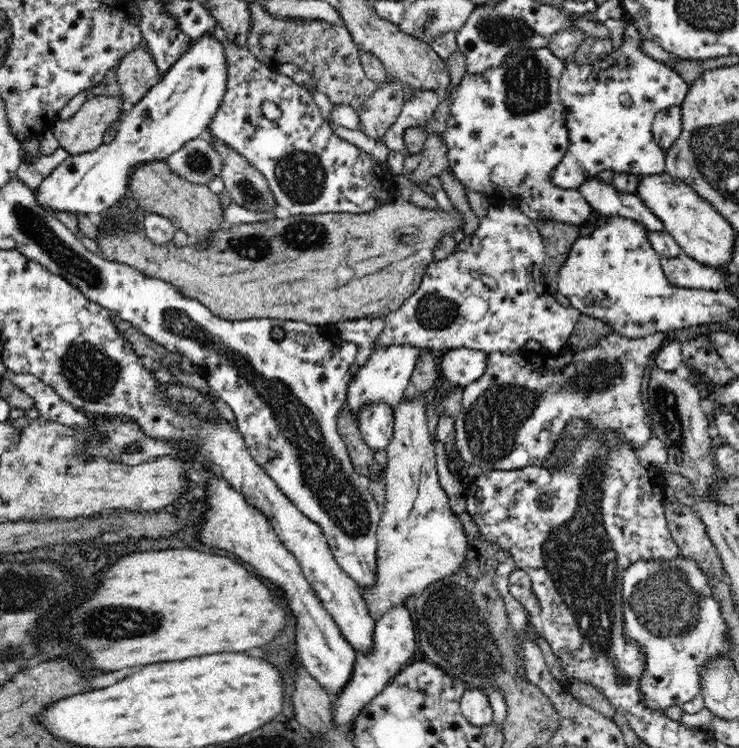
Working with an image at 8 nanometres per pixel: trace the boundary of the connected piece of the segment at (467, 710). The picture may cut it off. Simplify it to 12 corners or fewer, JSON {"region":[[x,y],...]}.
{"region":[[468,687],[460,702],[461,714],[482,729],[493,722],[488,695]]}

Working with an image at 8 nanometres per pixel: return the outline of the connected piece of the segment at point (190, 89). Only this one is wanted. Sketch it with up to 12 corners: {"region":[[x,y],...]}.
{"region":[[219,30],[200,38],[92,152],[34,192],[52,212],[113,210],[138,163],[207,136],[226,92]]}

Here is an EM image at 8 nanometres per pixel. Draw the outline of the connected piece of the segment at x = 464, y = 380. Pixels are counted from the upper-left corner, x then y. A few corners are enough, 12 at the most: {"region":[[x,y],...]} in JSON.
{"region":[[449,349],[440,368],[465,387],[486,374],[488,353]]}

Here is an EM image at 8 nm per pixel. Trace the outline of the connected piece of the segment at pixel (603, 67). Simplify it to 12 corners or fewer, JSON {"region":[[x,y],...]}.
{"region":[[630,25],[593,65],[565,61],[573,192],[603,170],[665,171],[653,120],[689,86]]}

